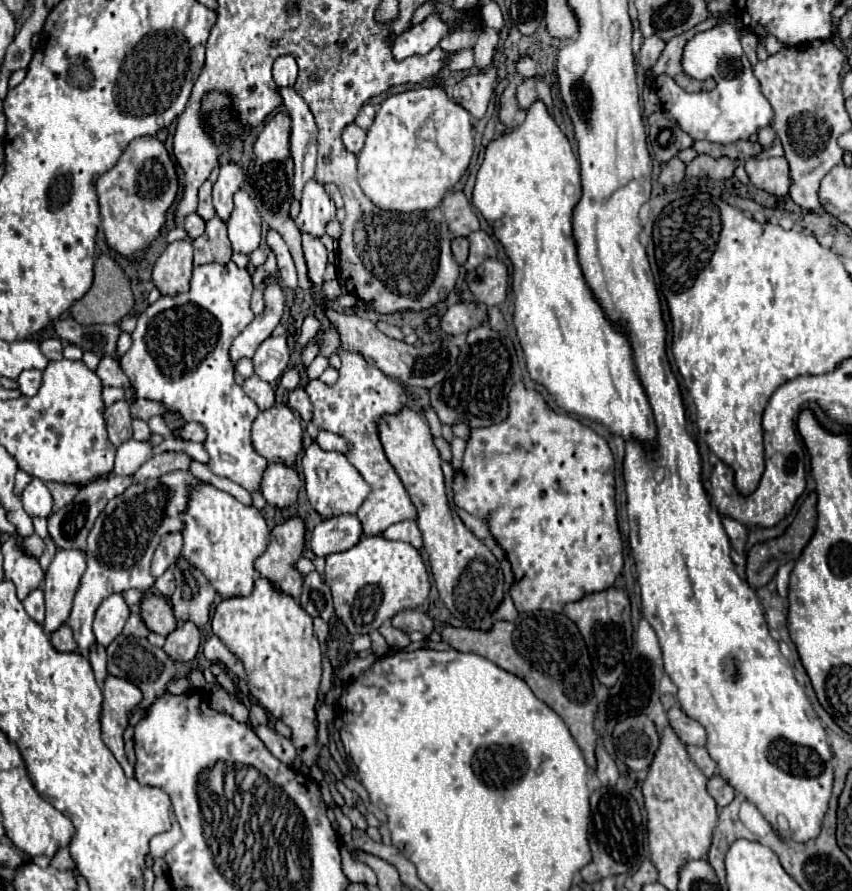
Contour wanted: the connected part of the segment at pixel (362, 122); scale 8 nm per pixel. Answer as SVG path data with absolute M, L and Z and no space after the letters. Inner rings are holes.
M365 102L365 104L361 106L361 110L359 110L357 118L355 118L355 124L367 130L367 126L371 126L373 118L375 118L375 108L373 108L369 102Z

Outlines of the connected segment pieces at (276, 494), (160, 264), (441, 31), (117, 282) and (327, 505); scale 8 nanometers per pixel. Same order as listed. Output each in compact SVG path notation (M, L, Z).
M271 462L263 474L261 480L261 492L263 498L273 506L289 506L297 500L301 488L299 474L293 466L287 466L283 462Z
M171 242L153 266L153 282L161 294L179 294L189 290L193 270L193 246L191 242Z
M429 16L425 22L397 36L393 46L395 60L403 60L413 54L427 54L431 48L439 44L439 40L447 34L447 30L449 26L443 24L437 16Z
M101 254L95 260L95 280L89 292L71 306L71 316L87 326L91 322L119 322L125 314L133 310L133 294L129 288L129 278L121 270L121 266L107 254Z
M313 442L305 450L301 466L303 466L305 490L307 490L309 502L325 518L331 518L337 514L355 514L369 494L367 482L363 482L361 474L351 466L347 456L341 452L327 452L317 442Z

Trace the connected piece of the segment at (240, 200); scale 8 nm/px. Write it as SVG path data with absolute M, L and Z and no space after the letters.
M243 188L235 192L235 208L227 220L227 232L235 252L251 254L255 248L259 248L261 216Z

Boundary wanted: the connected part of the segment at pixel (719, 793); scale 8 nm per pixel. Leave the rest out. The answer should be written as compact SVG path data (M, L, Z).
M711 776L707 784L707 792L715 798L719 806L727 806L735 798L735 788L723 776Z

